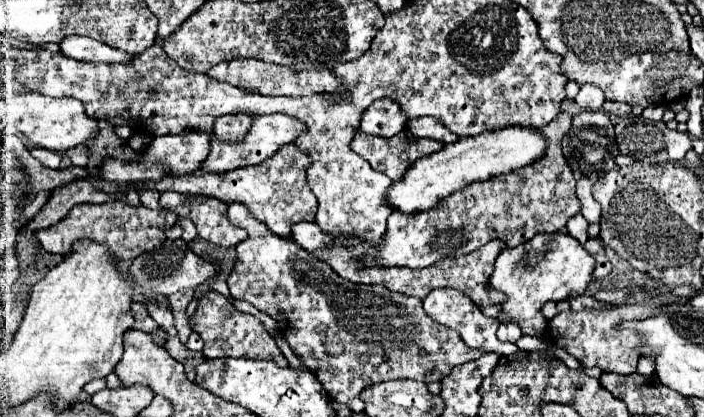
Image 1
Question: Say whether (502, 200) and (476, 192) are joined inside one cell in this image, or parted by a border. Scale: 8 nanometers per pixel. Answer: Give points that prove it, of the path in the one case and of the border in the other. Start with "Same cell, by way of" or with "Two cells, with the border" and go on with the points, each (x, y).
Same cell, by way of (493, 203)

